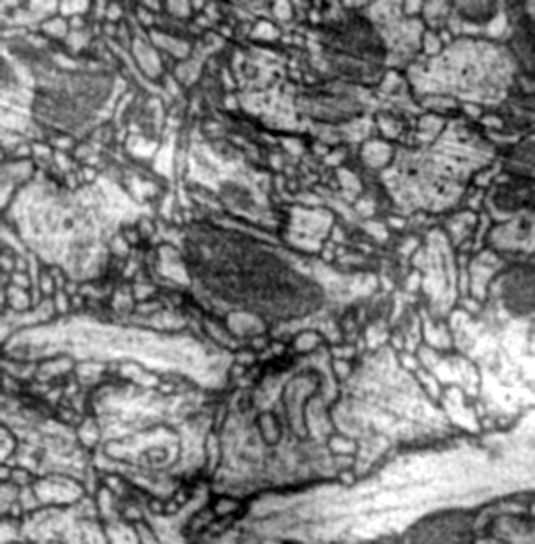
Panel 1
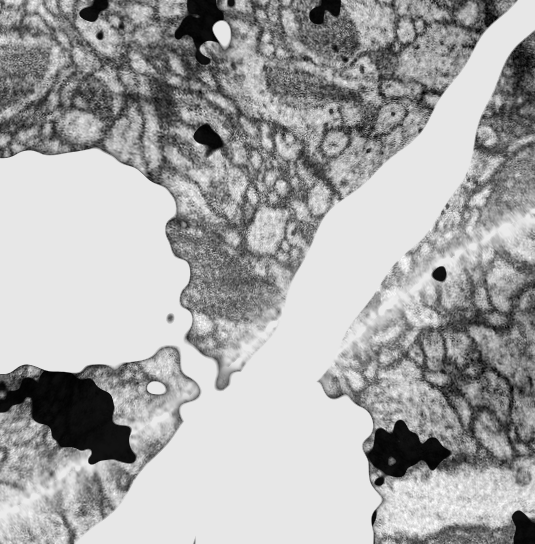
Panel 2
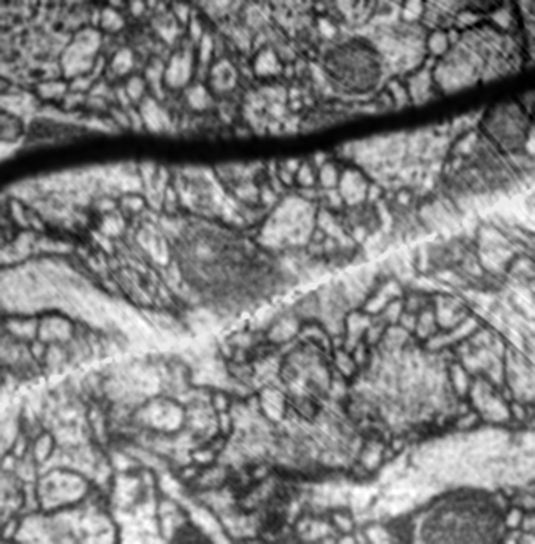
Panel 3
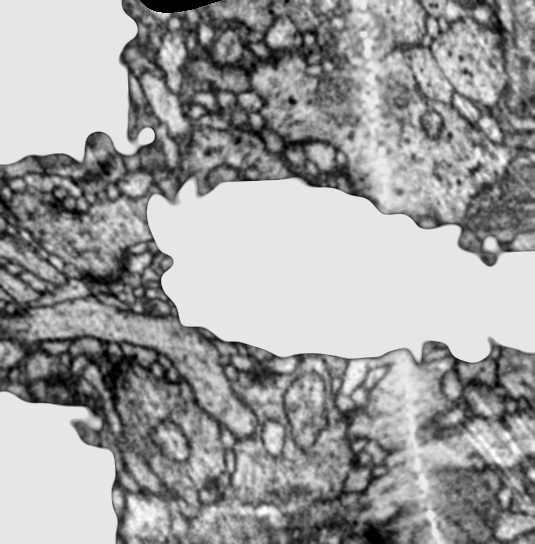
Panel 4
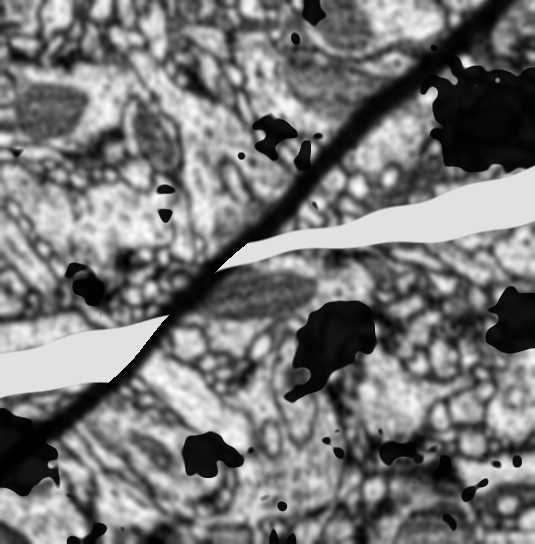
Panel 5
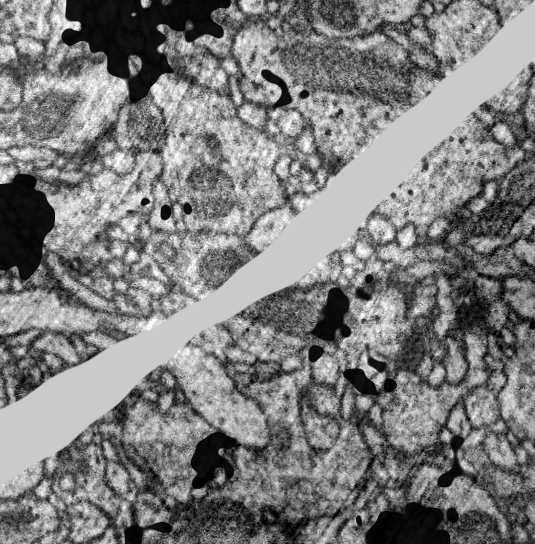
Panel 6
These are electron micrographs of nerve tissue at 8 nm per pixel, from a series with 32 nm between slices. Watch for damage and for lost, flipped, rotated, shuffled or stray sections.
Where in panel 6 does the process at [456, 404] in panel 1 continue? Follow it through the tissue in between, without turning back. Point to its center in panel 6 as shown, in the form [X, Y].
[501, 451]

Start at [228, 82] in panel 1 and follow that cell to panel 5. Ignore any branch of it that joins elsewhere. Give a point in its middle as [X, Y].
[236, 77]

